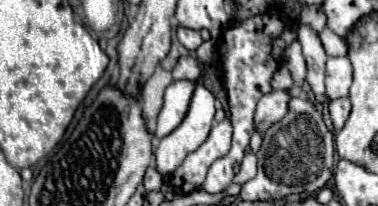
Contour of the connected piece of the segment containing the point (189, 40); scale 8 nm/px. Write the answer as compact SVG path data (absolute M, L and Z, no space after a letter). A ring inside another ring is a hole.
M178 26L178 40L190 52L196 52L196 48L204 42L202 36L200 36L200 32L196 32L196 30L184 30L180 26Z

